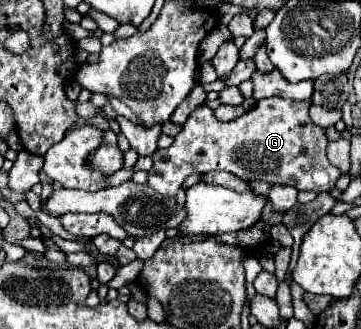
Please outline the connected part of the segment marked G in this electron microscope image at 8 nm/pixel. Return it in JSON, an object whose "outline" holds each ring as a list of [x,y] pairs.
{"outline":[[[266,98],[232,122],[216,120],[214,110],[202,104],[188,116],[174,144],[152,154],[154,168],[150,170],[148,184],[158,190],[158,194],[176,196],[190,174],[226,170],[242,180],[264,180],[268,184],[294,186],[296,190],[328,192],[342,172],[326,158],[328,138],[324,130],[310,120],[310,104],[310,100],[294,102],[288,98]]]}

